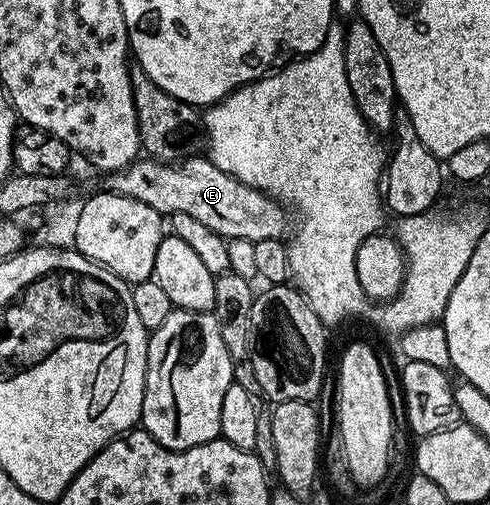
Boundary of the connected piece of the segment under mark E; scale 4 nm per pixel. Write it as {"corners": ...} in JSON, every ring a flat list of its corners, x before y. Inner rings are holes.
{"corners":[[148,156,138,157,127,168,111,170,104,175,100,189,102,191,127,196,155,208,162,216,172,216,187,212,194,220,200,220,211,232,219,232,226,240,275,240,284,239,286,207,269,198,263,192,227,176,205,156,186,158,180,164,157,162]]}

